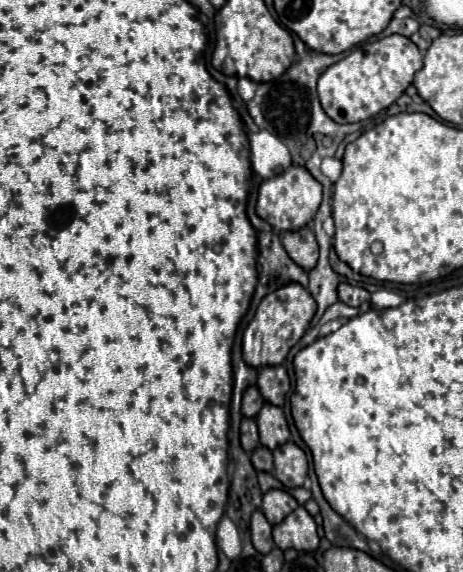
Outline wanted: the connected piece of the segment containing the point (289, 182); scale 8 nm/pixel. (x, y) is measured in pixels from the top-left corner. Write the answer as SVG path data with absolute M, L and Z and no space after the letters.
M289 166L283 174L265 180L259 188L257 216L267 220L277 232L287 232L287 228L303 228L309 224L321 204L321 184L301 166Z

